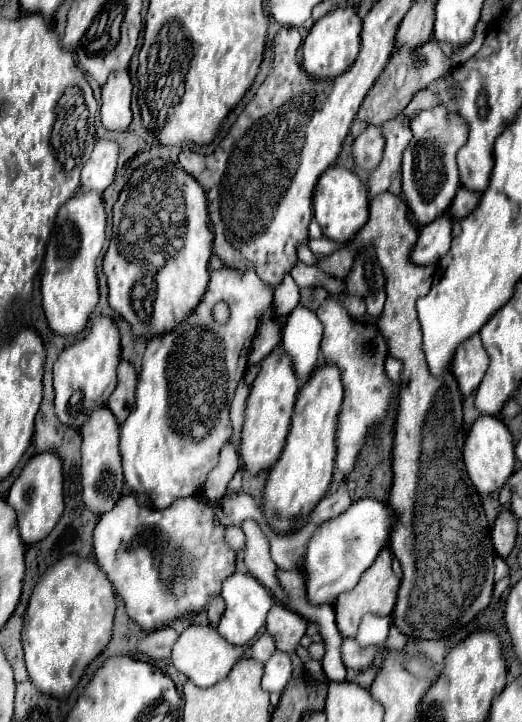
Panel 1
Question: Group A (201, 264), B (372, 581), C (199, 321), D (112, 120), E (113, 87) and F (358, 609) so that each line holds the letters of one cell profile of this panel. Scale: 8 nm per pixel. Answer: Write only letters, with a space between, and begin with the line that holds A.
A
B F
C
D E

